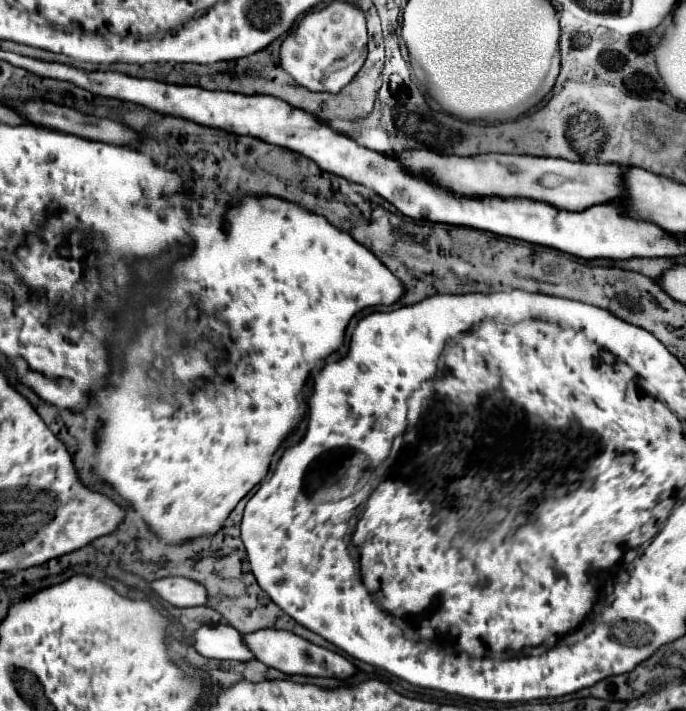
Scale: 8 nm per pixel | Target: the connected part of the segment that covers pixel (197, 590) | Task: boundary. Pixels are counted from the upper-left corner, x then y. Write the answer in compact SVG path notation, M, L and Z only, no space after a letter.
M162 578L152 582L152 588L174 606L206 606L208 602L206 588L190 578Z

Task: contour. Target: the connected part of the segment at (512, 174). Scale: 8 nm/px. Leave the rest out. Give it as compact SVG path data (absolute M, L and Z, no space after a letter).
M402 152L394 154L412 172L432 174L440 186L456 190L466 196L526 196L532 200L548 202L562 210L584 210L588 206L610 202L626 194L624 164L602 162L570 162L564 158L536 158L536 156L512 156L512 154L480 154L470 158L440 156L436 152Z

